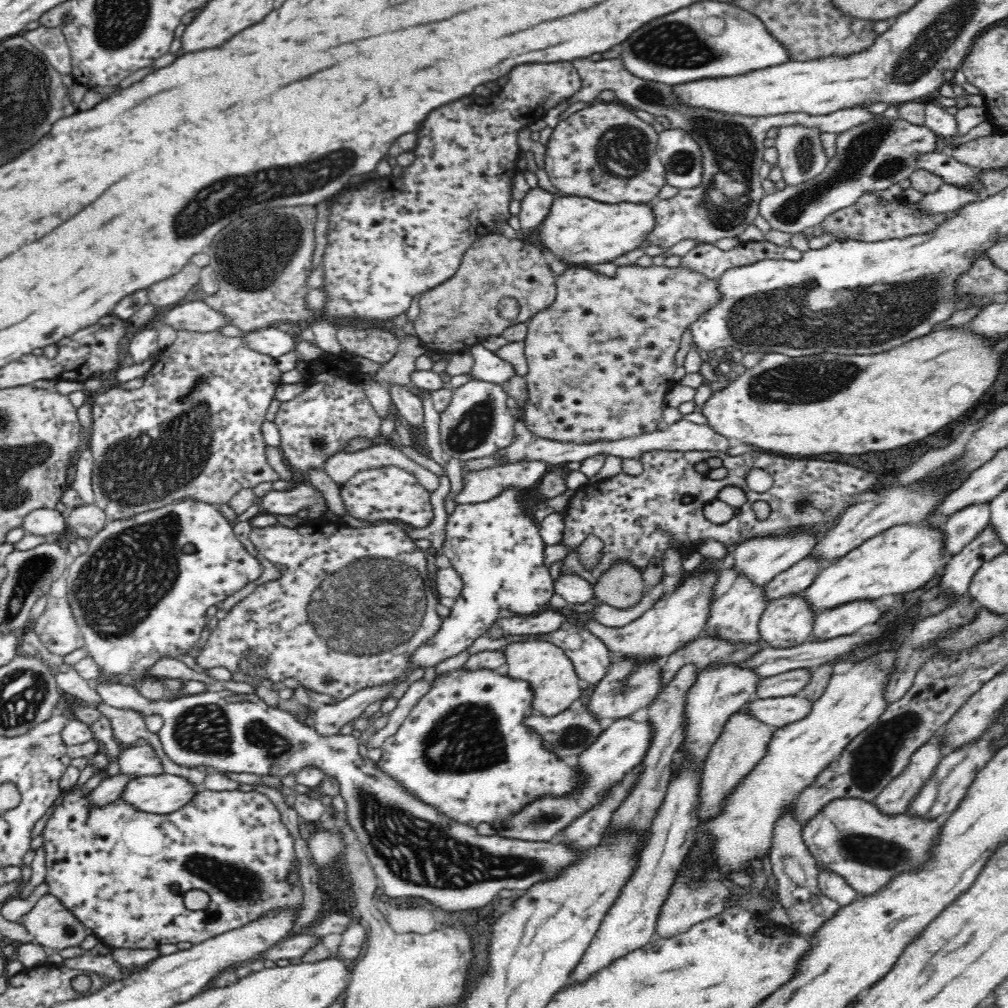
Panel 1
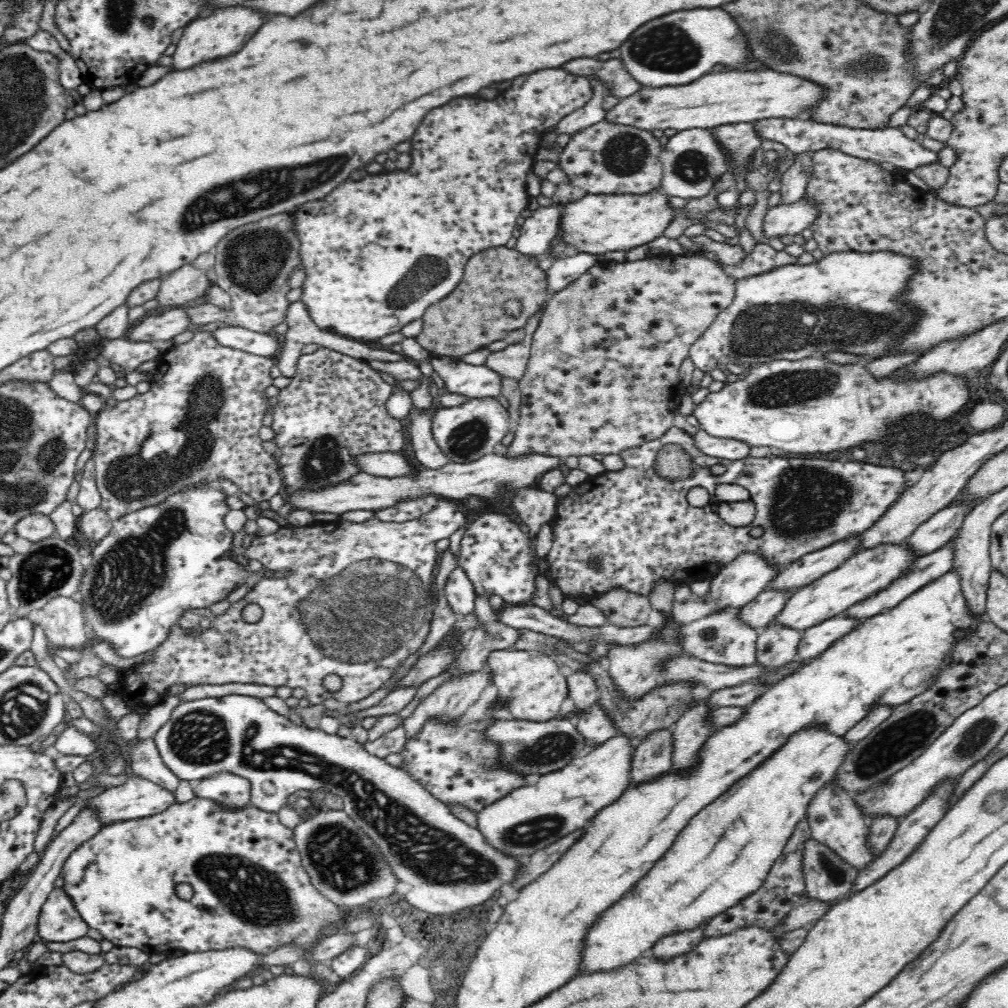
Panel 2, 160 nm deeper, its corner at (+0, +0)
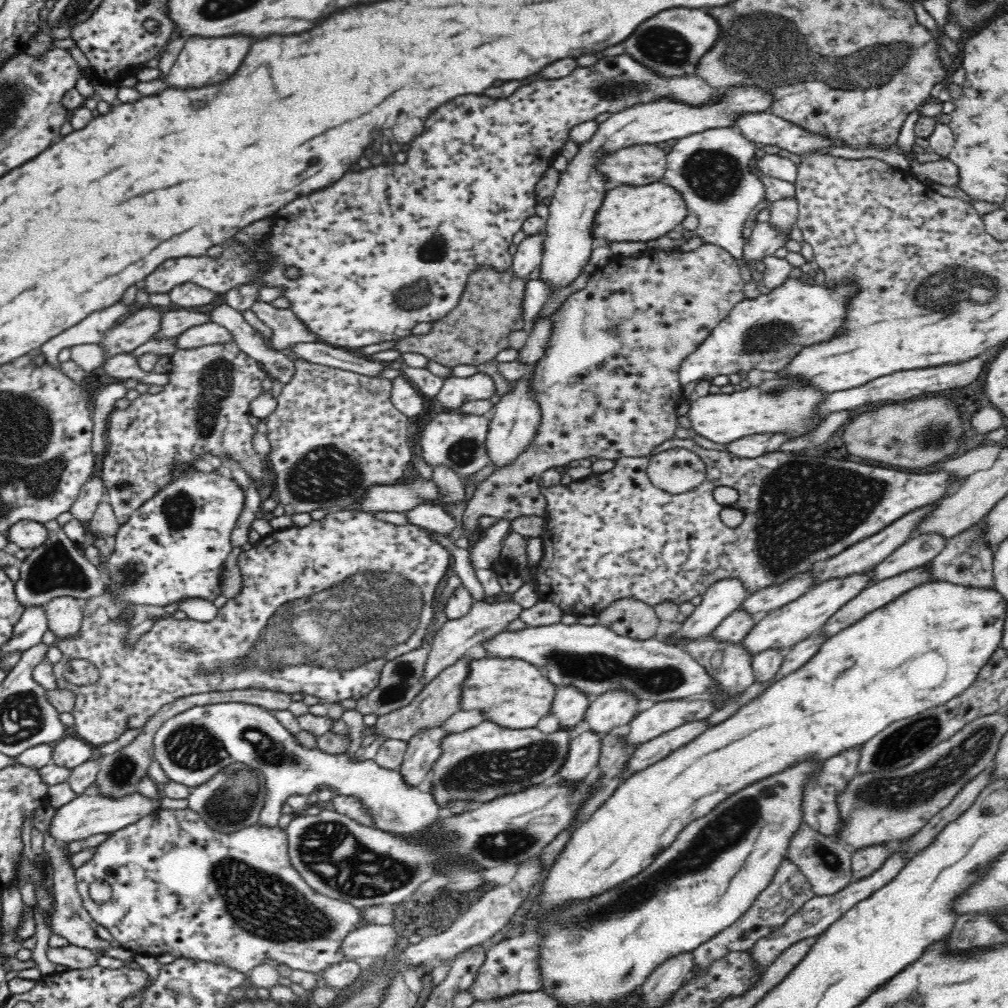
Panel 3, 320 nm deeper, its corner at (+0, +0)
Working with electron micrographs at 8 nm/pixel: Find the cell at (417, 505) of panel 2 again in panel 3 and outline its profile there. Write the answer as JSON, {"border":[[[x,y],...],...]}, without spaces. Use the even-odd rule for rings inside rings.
{"border":[[[437,503],[419,504],[414,510],[407,511],[405,514],[412,525],[441,535],[448,536],[456,528],[456,520],[447,513],[444,506]]]}

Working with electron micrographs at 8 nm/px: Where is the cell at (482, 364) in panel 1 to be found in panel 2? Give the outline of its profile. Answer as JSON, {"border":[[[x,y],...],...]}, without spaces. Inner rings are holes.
{"border":[[[431,356],[434,371],[444,382],[445,392],[467,396],[469,399],[495,397],[500,395],[503,380],[486,365],[473,366],[459,359],[446,356]]]}

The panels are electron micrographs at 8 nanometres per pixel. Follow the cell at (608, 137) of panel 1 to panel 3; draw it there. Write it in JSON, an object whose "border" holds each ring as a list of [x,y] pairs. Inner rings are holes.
{"border":[[[634,145],[608,155],[599,168],[610,185],[644,186],[660,181],[667,167],[667,155],[657,145]]]}

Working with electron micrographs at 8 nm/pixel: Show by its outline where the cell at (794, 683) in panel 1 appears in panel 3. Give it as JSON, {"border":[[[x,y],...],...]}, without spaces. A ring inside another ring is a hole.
{"border":[[[705,697],[693,701],[678,699],[656,703],[629,722],[630,732],[625,744],[633,748],[642,746],[684,724],[704,721],[714,711],[714,704]]]}

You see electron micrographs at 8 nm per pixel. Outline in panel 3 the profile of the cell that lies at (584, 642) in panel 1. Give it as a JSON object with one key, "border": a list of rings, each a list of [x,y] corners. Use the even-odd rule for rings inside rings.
{"border":[[[572,686],[556,690],[550,715],[559,722],[560,727],[568,730],[583,720],[591,698]]]}

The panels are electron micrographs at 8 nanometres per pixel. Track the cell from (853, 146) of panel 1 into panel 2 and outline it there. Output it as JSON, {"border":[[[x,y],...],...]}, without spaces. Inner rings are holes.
{"border":[[[802,198],[798,202],[769,207],[763,218],[762,232],[766,242],[769,239],[780,239],[784,236],[800,235],[816,220],[816,207]]]}

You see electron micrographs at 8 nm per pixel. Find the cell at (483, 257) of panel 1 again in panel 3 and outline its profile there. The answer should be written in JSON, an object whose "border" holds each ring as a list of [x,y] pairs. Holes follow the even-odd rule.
{"border":[[[478,270],[474,274],[470,274],[470,280],[466,283],[465,291],[462,294],[462,300],[460,304],[446,316],[446,318],[438,319],[432,323],[432,330],[424,335],[410,335],[401,339],[398,339],[394,346],[390,349],[398,351],[400,354],[406,354],[408,352],[414,352],[422,354],[428,360],[434,360],[438,364],[442,364],[448,369],[453,369],[457,366],[470,365],[472,367],[478,367],[485,362],[496,359],[496,355],[502,350],[506,350],[509,347],[507,337],[513,331],[520,329],[527,329],[527,324],[522,320],[523,316],[523,299],[524,288],[526,280],[519,280],[513,278],[511,270],[508,272],[495,272],[495,270]]]}

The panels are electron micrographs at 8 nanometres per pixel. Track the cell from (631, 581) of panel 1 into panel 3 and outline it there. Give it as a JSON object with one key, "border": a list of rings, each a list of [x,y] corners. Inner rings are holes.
{"border":[[[634,599],[615,600],[598,618],[598,624],[614,633],[639,641],[654,639],[661,621],[653,606]]]}

